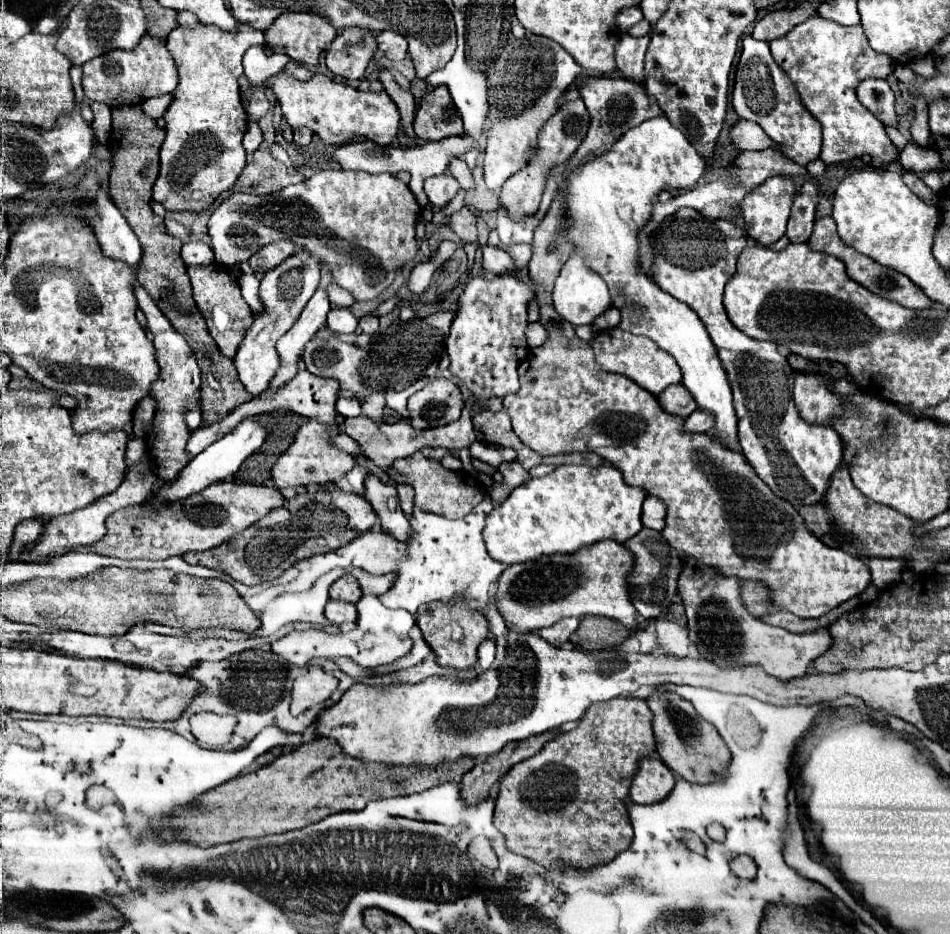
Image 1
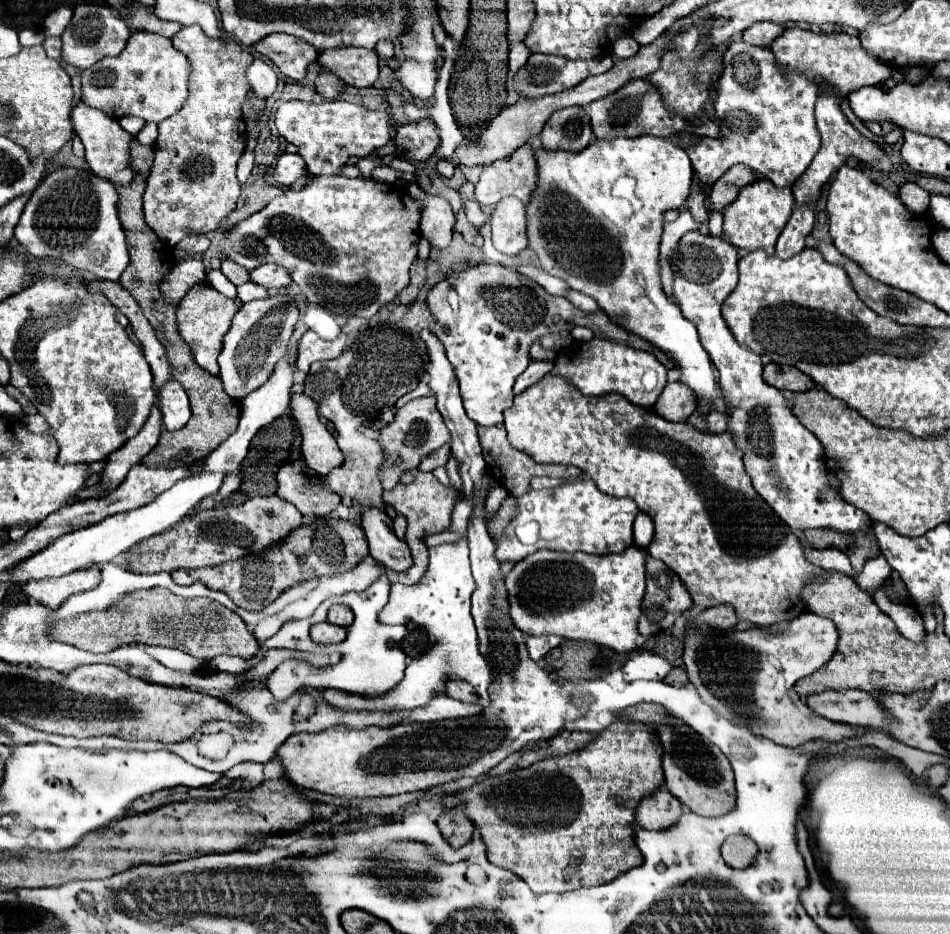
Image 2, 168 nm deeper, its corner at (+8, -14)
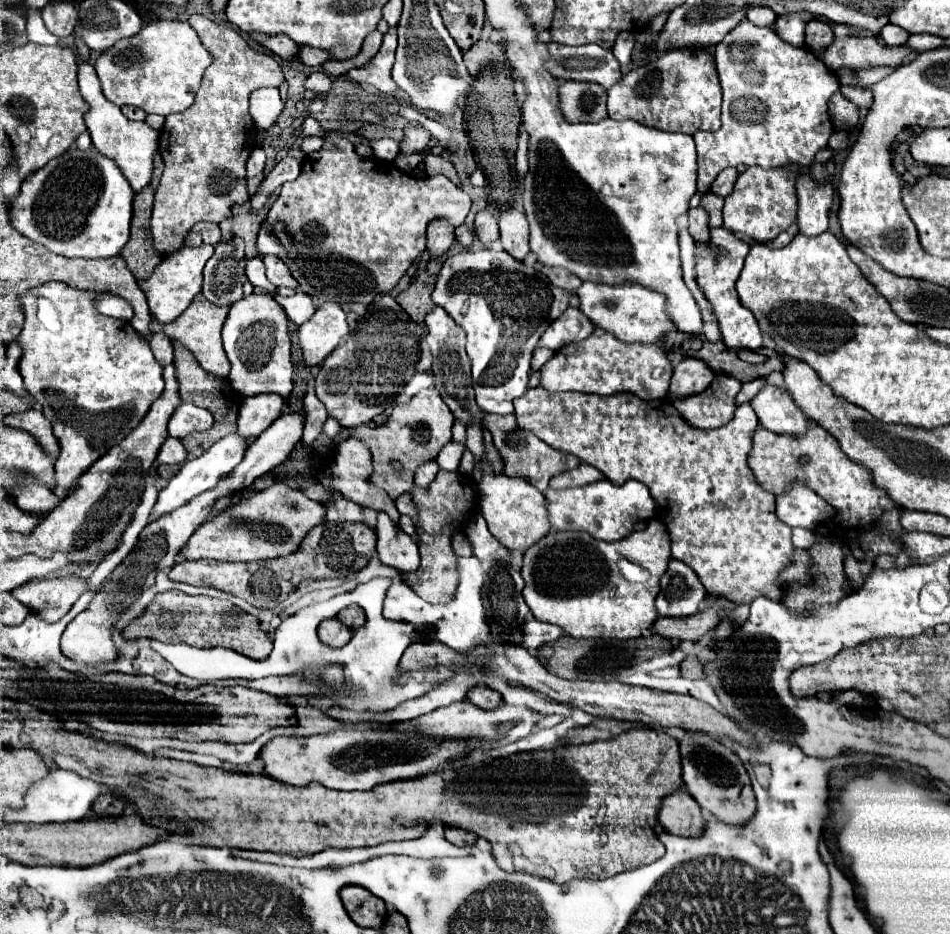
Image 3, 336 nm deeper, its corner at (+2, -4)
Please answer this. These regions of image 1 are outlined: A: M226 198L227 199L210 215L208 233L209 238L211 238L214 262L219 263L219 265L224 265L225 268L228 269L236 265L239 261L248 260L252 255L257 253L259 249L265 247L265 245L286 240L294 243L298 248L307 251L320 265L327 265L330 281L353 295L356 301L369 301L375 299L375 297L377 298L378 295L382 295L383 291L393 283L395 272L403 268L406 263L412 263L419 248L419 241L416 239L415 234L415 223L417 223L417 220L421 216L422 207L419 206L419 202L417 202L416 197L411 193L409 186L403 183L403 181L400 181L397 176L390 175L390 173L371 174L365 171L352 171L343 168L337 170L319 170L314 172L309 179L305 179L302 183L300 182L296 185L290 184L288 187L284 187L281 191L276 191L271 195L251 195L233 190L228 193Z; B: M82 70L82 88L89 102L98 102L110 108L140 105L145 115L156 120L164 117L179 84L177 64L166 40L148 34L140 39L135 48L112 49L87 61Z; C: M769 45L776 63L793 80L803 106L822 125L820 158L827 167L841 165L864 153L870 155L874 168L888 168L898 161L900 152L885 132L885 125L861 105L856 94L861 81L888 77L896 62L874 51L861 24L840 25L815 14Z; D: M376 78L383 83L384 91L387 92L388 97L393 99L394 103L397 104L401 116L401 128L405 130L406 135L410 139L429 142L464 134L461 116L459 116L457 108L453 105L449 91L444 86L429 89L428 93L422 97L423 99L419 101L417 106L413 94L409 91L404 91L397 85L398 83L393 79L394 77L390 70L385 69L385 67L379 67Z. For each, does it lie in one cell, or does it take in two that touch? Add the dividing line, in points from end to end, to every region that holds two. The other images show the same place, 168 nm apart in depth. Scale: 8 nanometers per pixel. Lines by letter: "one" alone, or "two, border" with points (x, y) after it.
A: one
B: two, border (171, 94), (165, 93), (159, 96), (152, 96), (139, 104)
C: one
D: two, border (416, 105), (411, 123), (417, 139)

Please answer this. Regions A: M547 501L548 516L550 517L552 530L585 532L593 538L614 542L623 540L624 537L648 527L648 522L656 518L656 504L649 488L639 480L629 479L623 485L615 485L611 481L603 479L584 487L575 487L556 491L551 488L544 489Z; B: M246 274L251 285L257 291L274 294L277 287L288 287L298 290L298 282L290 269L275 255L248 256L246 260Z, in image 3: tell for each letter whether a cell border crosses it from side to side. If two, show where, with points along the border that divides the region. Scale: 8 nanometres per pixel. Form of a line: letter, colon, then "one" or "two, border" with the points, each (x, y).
A: one
B: two, border (262, 256), (266, 278), (275, 288)

